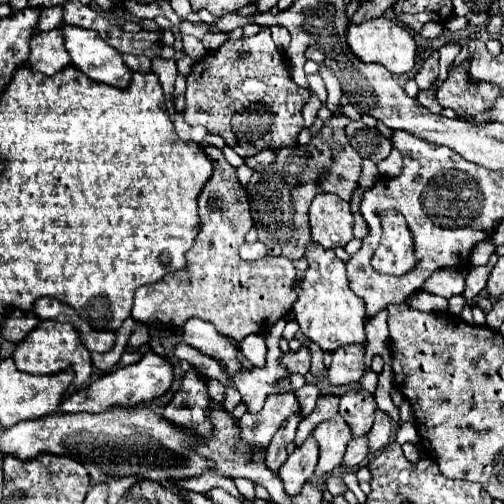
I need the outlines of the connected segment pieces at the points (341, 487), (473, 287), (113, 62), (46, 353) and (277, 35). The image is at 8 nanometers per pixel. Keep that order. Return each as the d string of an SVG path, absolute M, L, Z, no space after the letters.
M330 474L328 478L326 478L326 490L328 492L332 492L334 496L338 496L338 494L344 494L348 488L346 488L346 484L344 484L344 480L340 478L340 476L336 476L336 474Z
M494 254L494 256L490 258L488 264L484 264L484 266L472 266L472 268L468 270L468 276L466 276L466 288L464 288L464 292L462 292L462 296L464 296L466 300L476 298L476 296L484 290L486 280L488 280L488 272L494 268L496 260L498 260L498 254Z
M62 24L66 50L76 68L80 68L90 80L110 84L114 88L128 88L132 70L124 64L122 54L108 46L98 32L90 32L78 26Z
M42 322L16 346L12 358L14 358L16 368L22 372L28 372L28 374L58 374L72 366L74 368L74 380L72 380L74 388L80 388L92 374L90 354L86 350L86 346L80 342L80 336L72 324Z
M274 25L270 27L271 36L276 46L283 52L288 48L291 36L288 30L281 25Z

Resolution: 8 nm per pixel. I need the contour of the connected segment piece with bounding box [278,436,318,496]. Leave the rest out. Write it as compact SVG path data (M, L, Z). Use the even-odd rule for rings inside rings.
M310 436L306 444L302 448L296 448L278 470L278 476L288 496L298 496L302 486L314 476L316 462L318 462L318 446Z

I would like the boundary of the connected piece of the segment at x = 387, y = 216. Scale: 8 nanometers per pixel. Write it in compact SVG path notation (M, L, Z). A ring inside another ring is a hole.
M386 210L380 212L380 220L384 234L372 256L374 270L392 276L402 276L414 270L418 258L414 256L414 242L404 216L400 212Z

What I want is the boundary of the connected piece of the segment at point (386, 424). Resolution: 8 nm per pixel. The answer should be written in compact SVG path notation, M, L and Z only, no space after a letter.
M376 410L374 426L372 426L372 430L368 432L368 454L374 456L378 450L382 450L382 448L388 444L390 436L392 436L390 418L388 418L382 410Z

